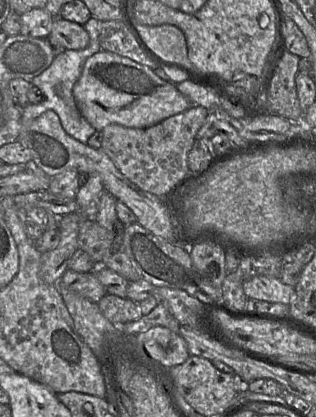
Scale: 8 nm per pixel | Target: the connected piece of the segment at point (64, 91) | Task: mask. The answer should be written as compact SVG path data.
M91 17L84 25L84 28L89 34L88 46L82 50L66 50L62 54L55 56L51 65L30 81L32 85L38 87L42 91L44 99L38 104L28 103L21 108L21 124L32 122L47 110L53 110L58 115L65 132L79 142L87 144L89 137L94 134L96 129L81 116L76 106L72 89L81 75L86 59L101 50L98 39L100 23L101 21Z

